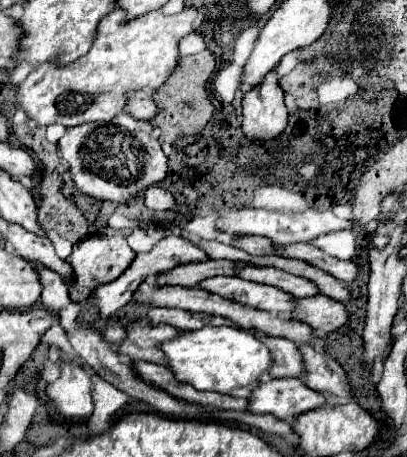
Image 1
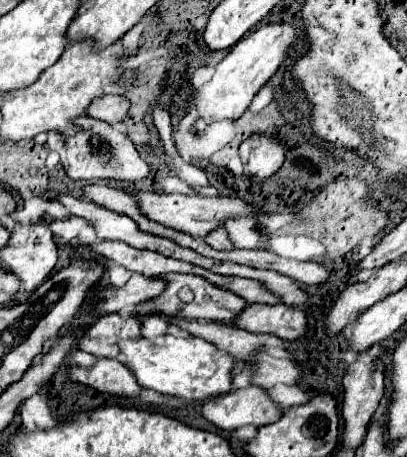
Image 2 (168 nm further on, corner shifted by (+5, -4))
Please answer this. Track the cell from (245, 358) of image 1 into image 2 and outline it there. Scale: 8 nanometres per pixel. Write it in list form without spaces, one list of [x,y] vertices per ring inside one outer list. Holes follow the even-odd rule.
[[[162,335],[156,339],[118,341],[118,347],[120,347],[120,361],[136,377],[142,389],[152,389],[160,395],[180,397],[184,401],[204,401],[206,397],[218,397],[220,393],[230,391],[232,385],[230,371],[234,365],[234,357],[218,351],[216,345],[200,337],[184,339],[174,335]]]

